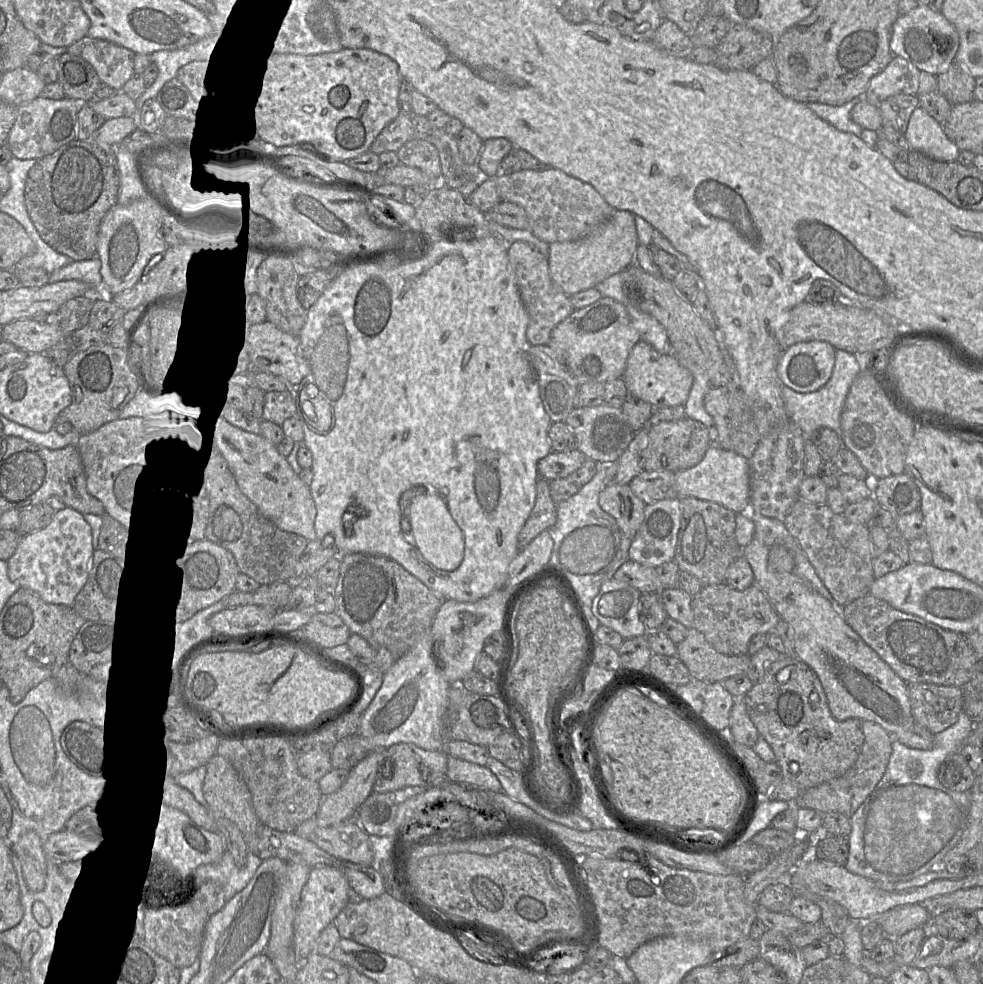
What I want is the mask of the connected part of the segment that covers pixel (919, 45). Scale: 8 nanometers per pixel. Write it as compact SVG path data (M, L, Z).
M925 1L908 13L900 14L893 24L890 49L896 56L911 62L918 70L938 76L948 71L959 49L959 34L939 11L931 10Z

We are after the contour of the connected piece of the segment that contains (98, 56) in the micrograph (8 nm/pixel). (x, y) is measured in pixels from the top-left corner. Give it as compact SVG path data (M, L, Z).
M85 36L67 47L67 52L87 61L97 72L100 81L121 92L125 83L135 74L136 53L115 43Z

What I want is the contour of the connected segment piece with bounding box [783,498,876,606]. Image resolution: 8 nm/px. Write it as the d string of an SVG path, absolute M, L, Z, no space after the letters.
M801 498L792 505L783 522L789 533L797 539L817 576L837 603L846 606L869 594L870 587L876 579L873 569L874 558L871 553L869 525L852 523L843 514L834 513L827 504L810 503Z

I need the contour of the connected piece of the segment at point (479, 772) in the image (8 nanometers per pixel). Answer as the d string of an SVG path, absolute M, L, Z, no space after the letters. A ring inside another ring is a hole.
M448 756L446 779L473 790L504 792L498 778L489 768L453 756Z

